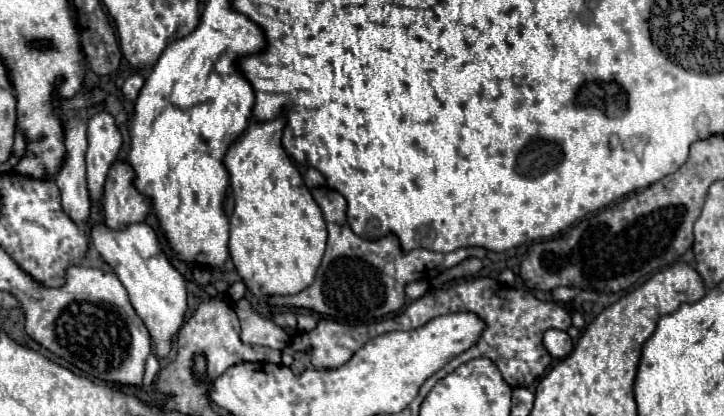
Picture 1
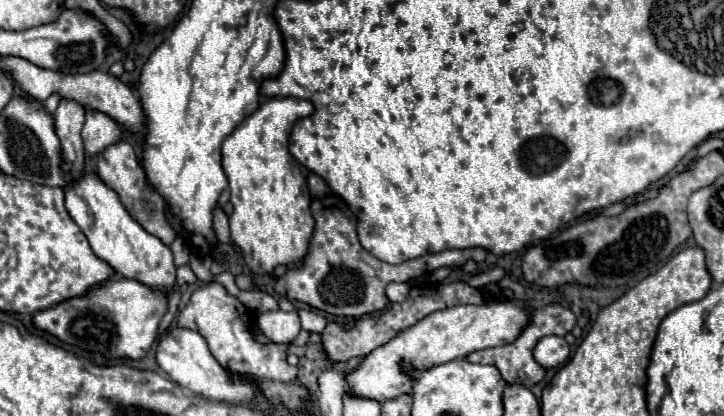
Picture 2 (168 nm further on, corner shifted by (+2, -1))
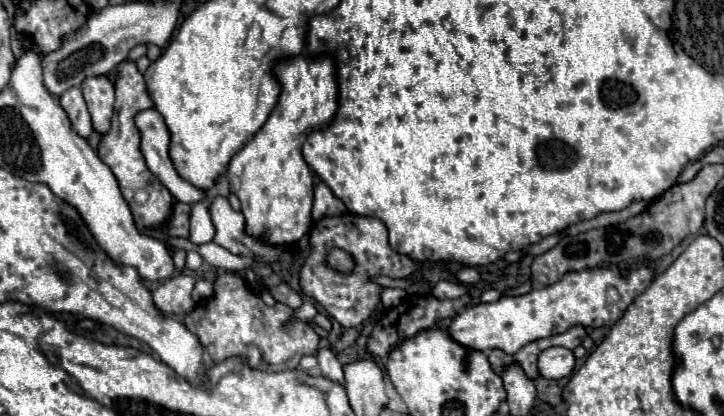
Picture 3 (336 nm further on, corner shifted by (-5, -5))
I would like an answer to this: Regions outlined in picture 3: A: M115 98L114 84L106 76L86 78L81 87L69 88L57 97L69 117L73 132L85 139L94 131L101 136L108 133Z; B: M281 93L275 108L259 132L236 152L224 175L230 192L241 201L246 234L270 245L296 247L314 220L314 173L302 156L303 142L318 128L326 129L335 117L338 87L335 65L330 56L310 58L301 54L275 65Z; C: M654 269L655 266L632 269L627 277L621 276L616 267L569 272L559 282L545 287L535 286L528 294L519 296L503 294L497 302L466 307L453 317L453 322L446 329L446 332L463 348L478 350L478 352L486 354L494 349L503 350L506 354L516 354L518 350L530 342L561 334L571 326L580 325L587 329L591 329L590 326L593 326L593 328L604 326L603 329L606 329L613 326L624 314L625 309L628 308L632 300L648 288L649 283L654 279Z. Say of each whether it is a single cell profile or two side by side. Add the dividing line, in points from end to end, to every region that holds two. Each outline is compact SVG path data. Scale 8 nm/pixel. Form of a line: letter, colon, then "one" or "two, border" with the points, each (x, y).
A: two, border (81, 87), (81, 93), (94, 130)
B: one
C: one

